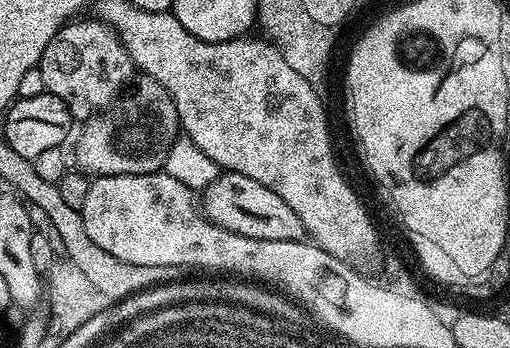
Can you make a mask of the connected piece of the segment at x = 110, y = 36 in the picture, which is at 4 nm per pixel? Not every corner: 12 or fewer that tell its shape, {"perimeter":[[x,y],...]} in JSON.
{"perimeter":[[73,19],[42,51],[45,90],[77,122],[125,92],[134,66],[99,19]]}

